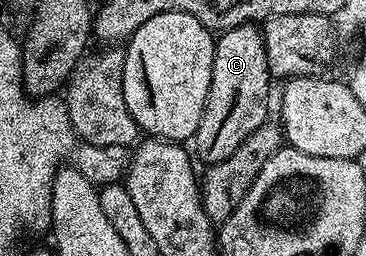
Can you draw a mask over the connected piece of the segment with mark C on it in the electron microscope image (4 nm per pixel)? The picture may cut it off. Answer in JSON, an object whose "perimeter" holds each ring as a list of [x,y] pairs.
{"perimeter":[[[256,24],[235,26],[223,31],[215,39],[214,64],[210,92],[198,132],[194,139],[194,154],[204,164],[226,160],[259,126],[269,121],[268,114],[268,61],[261,27]]]}

